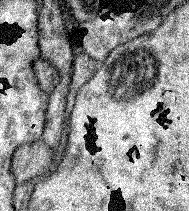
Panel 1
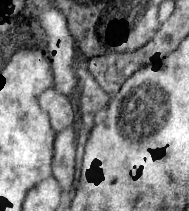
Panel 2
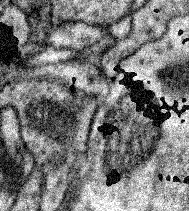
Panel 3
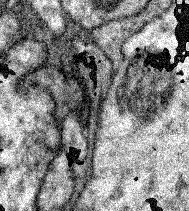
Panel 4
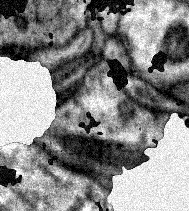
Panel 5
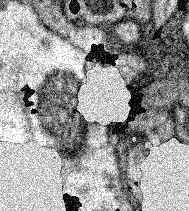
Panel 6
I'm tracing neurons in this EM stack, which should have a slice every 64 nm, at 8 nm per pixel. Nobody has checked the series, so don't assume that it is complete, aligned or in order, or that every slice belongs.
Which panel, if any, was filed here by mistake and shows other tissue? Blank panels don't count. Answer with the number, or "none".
5

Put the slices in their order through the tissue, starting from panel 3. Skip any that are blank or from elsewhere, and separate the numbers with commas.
3, 6, 4, 2, 1

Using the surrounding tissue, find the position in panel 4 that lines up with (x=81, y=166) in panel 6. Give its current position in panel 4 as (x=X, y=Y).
(x=132, y=154)

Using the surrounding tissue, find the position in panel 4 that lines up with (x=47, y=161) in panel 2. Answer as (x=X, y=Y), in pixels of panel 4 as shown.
(x=60, y=137)

